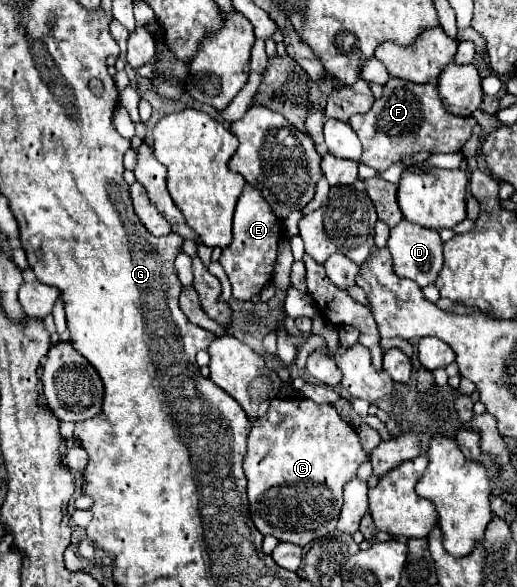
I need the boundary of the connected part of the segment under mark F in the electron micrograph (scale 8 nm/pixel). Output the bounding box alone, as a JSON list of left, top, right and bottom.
[350,77,474,171]

